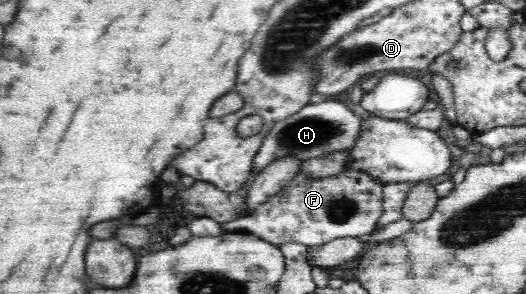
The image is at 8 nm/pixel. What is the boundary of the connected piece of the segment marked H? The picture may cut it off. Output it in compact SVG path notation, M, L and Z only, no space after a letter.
M325 98L311 101L297 113L273 125L254 157L254 174L256 176L265 171L265 166L285 156L295 156L303 163L312 157L330 158L335 151L339 153L338 151L347 149L347 153L350 153L358 140L361 126L362 118L343 102Z

